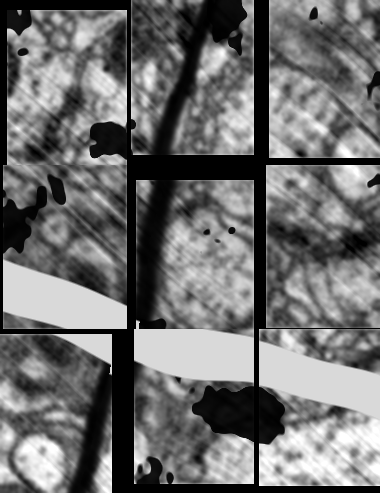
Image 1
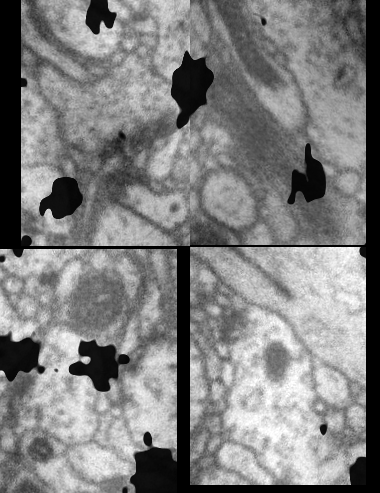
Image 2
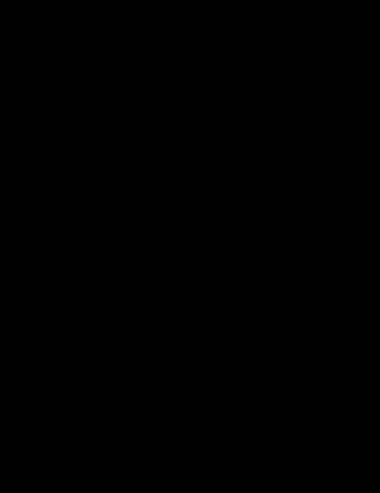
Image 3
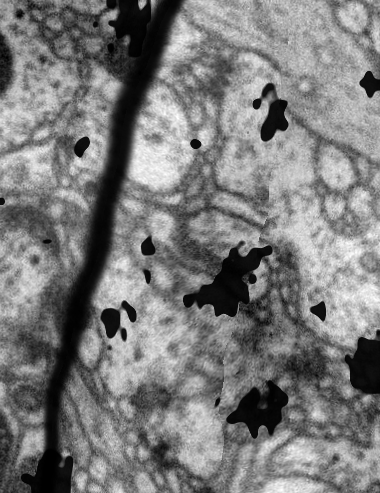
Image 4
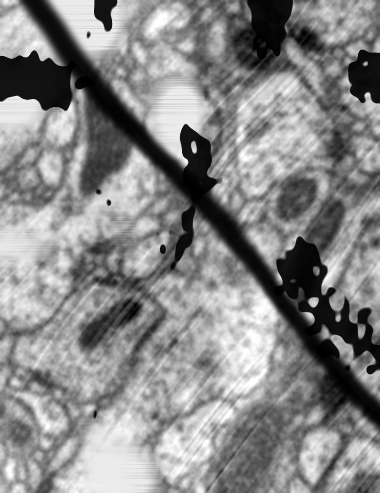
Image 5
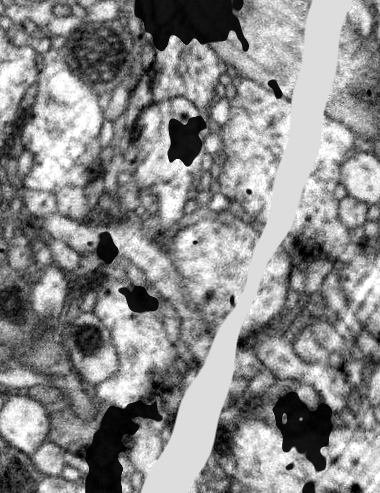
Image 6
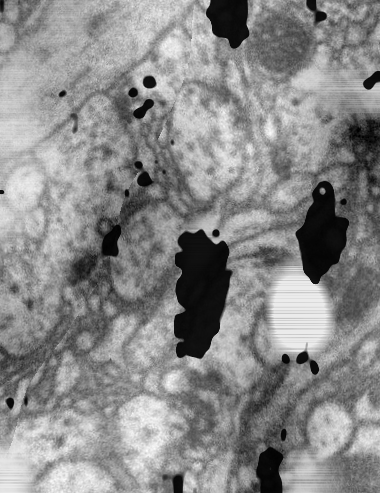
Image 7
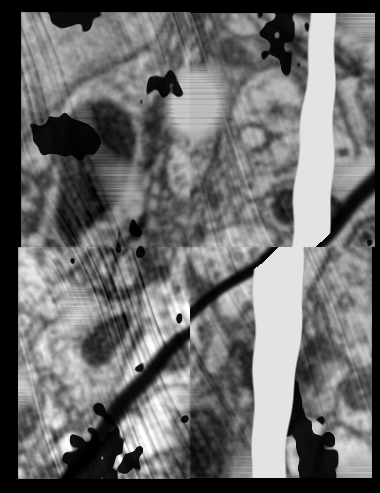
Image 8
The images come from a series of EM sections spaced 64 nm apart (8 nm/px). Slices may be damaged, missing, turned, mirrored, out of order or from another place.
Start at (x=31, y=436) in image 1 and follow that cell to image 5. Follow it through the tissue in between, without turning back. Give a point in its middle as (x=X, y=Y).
(x=318, y=449)

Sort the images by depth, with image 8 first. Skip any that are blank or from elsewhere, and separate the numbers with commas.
8, 5, 2, 4, 7, 6, 1

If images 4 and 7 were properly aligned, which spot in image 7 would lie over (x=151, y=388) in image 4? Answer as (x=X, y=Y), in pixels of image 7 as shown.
(x=203, y=379)

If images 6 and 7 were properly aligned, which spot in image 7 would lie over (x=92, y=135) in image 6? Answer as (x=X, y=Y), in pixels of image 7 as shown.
(x=285, y=124)

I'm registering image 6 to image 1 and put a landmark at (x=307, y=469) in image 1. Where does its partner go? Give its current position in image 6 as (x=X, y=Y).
(x=353, y=477)

